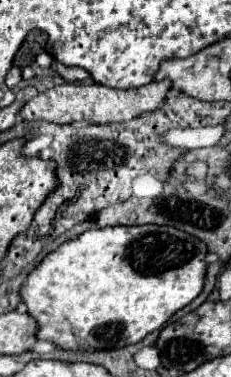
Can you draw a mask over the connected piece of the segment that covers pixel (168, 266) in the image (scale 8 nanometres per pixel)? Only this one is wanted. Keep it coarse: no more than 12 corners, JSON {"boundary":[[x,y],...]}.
{"boundary":[[86,230],[20,300],[38,340],[122,348],[202,292],[204,242]]}

